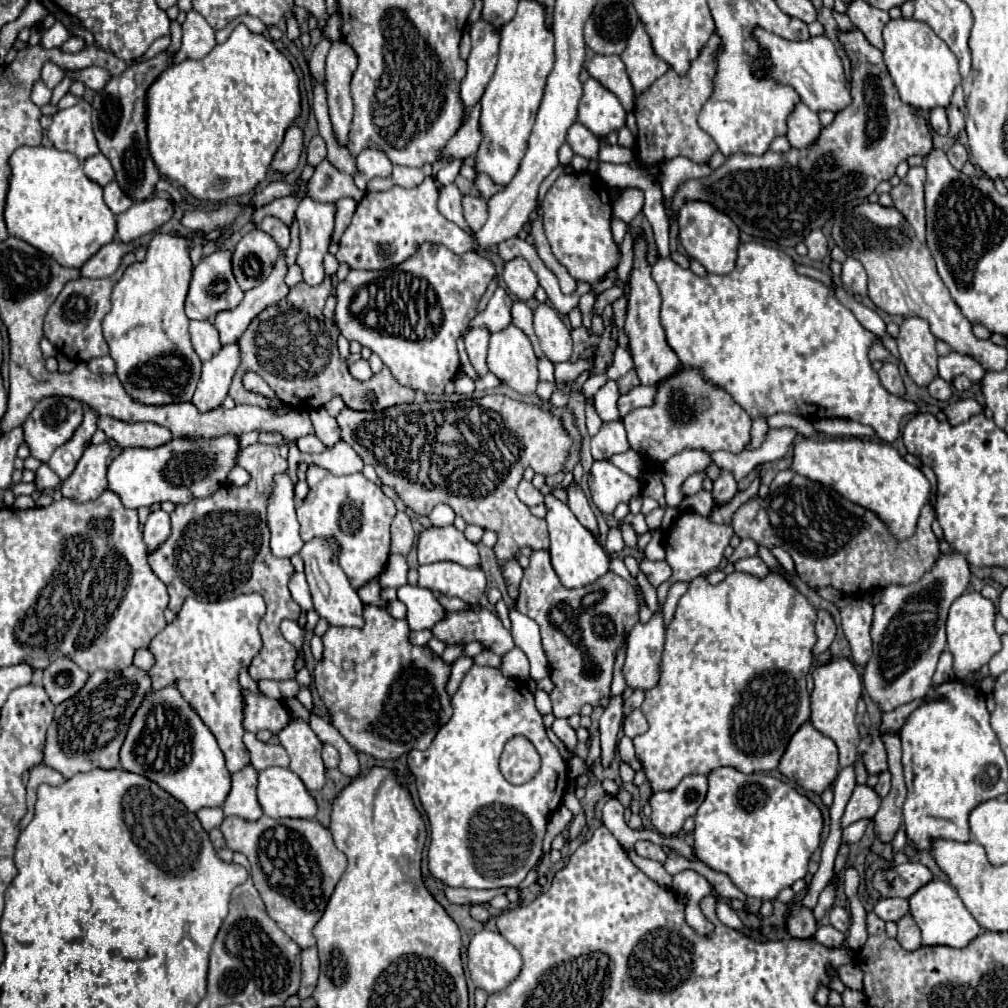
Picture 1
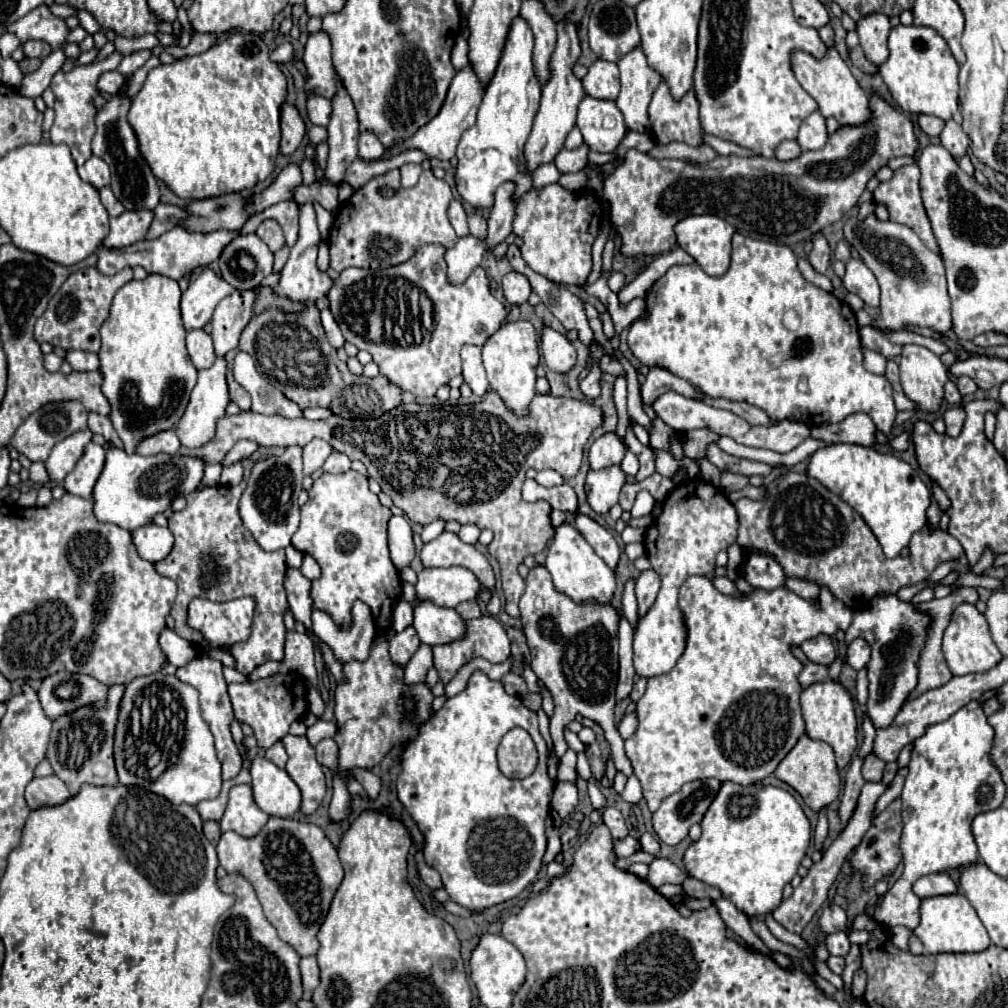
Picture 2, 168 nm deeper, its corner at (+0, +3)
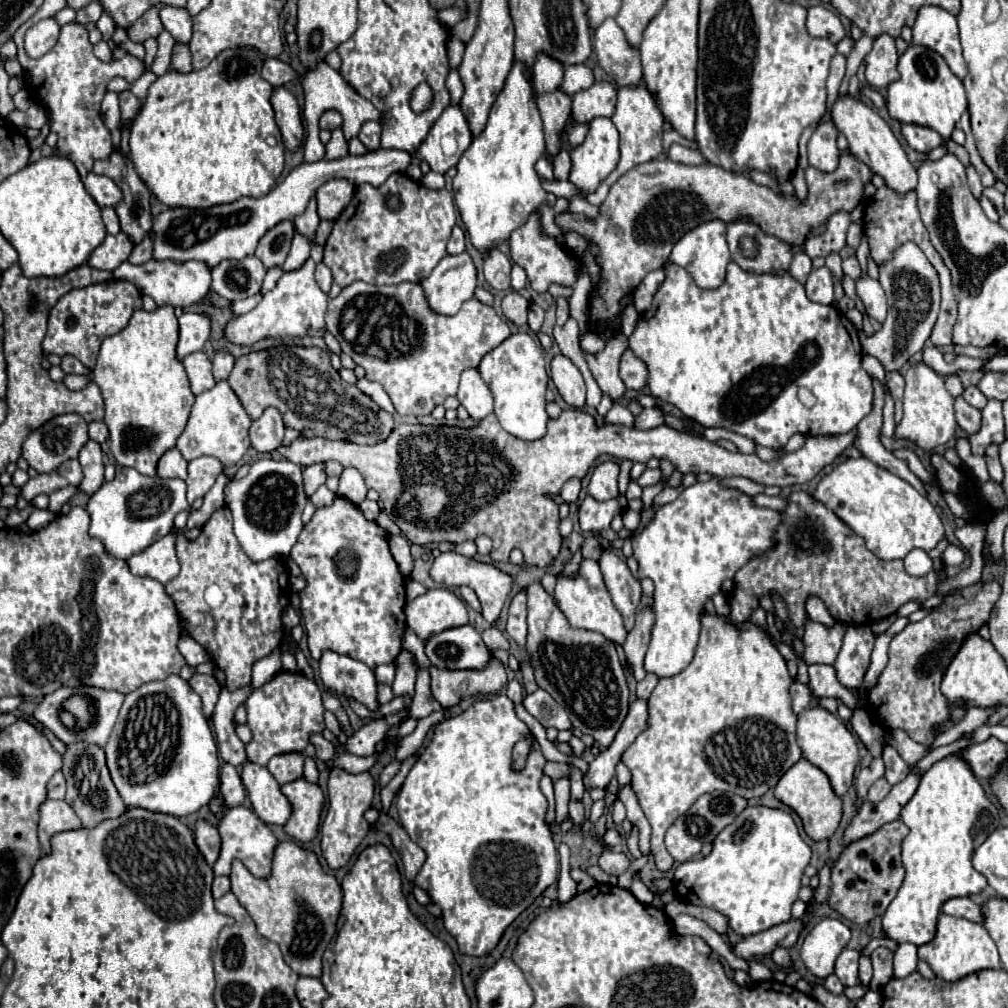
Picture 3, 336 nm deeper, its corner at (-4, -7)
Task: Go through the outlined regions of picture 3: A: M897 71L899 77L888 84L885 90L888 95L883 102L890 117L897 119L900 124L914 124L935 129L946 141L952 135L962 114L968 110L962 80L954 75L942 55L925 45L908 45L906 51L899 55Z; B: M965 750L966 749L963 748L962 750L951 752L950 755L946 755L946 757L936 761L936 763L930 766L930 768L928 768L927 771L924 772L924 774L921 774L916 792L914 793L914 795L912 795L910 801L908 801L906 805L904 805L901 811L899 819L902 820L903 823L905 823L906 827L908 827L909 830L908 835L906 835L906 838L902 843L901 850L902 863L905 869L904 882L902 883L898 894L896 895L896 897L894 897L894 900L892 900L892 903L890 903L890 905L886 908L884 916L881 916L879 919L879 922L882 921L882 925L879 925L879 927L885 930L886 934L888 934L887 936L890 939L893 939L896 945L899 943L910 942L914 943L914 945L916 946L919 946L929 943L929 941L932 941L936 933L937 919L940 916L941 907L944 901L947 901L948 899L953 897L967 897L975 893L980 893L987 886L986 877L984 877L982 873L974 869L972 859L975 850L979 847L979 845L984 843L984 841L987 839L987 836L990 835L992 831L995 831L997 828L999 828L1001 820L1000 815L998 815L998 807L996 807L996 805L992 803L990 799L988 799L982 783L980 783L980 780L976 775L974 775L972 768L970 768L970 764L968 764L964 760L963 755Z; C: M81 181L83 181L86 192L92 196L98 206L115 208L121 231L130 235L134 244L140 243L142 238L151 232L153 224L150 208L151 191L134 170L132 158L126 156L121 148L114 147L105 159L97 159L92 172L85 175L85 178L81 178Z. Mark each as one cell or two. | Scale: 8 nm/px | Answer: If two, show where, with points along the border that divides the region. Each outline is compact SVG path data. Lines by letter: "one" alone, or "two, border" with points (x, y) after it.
A: one
B: one
C: two, border (92, 172), (105, 174), (121, 191), (122, 197), (115, 204), (115, 207)

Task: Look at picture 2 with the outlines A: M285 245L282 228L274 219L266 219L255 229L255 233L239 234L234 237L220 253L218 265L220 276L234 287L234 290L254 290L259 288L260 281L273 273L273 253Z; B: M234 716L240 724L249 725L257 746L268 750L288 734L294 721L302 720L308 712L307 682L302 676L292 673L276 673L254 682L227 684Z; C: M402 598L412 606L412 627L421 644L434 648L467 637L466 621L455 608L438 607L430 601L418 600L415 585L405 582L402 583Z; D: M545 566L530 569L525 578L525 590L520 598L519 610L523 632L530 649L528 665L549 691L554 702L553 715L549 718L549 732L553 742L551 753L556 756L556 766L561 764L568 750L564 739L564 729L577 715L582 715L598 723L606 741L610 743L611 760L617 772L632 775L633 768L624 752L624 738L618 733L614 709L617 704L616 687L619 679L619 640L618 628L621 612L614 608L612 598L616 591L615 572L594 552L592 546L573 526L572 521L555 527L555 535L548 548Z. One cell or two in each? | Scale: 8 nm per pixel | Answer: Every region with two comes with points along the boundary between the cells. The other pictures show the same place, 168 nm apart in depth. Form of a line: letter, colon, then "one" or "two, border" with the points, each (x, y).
A: two, border (254, 234), (267, 246), (272, 254)
B: one
C: one
D: two, border (545, 566), (553, 586), (575, 602), (610, 604)

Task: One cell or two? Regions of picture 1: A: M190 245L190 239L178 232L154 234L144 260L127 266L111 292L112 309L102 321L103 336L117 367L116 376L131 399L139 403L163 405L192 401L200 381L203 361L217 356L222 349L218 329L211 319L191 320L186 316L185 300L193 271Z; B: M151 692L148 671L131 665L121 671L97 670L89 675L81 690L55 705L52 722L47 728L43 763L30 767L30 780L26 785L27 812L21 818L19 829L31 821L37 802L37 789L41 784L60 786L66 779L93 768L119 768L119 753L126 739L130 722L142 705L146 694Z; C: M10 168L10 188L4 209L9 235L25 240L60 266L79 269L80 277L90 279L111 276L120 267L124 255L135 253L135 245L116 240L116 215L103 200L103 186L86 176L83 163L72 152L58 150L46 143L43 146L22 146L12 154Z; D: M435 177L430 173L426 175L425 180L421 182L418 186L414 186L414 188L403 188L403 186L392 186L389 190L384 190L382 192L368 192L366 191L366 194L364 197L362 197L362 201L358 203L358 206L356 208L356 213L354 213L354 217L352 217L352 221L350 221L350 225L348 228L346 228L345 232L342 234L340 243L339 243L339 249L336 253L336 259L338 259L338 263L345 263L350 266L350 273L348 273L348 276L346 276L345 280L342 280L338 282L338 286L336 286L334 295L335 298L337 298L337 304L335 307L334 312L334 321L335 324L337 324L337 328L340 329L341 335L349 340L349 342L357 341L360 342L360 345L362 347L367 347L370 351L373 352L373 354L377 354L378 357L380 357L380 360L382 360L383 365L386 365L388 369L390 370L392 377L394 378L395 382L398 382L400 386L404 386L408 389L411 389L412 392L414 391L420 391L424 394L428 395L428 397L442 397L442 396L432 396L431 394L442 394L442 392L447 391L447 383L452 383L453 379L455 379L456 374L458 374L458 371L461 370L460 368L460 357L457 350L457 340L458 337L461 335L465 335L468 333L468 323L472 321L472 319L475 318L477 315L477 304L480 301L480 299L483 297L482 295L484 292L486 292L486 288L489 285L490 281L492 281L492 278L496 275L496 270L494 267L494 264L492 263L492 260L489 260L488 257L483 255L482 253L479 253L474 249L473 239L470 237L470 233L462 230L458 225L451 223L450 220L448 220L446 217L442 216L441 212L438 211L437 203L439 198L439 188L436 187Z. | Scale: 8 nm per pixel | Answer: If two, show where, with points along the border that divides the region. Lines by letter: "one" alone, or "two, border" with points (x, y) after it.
A: two, border (191, 320), (188, 325), (190, 343), (202, 361)
B: two, border (43, 764), (59, 771), (67, 778)
C: two, border (115, 240), (102, 245), (78, 268)
D: two, border (473, 249), (459, 254), (443, 243), (425, 241), (400, 263), (384, 269), (351, 269)

